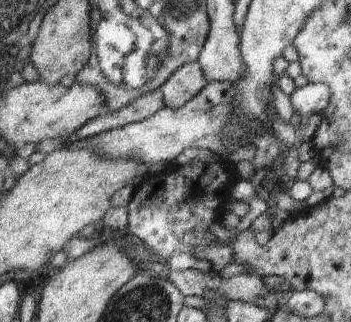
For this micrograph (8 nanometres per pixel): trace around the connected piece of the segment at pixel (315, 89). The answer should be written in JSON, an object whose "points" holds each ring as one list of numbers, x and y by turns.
{"points":[[309,83,304,87,295,87,288,97,293,113,292,122,322,111,328,104,328,95,330,95,328,87,322,83]]}

